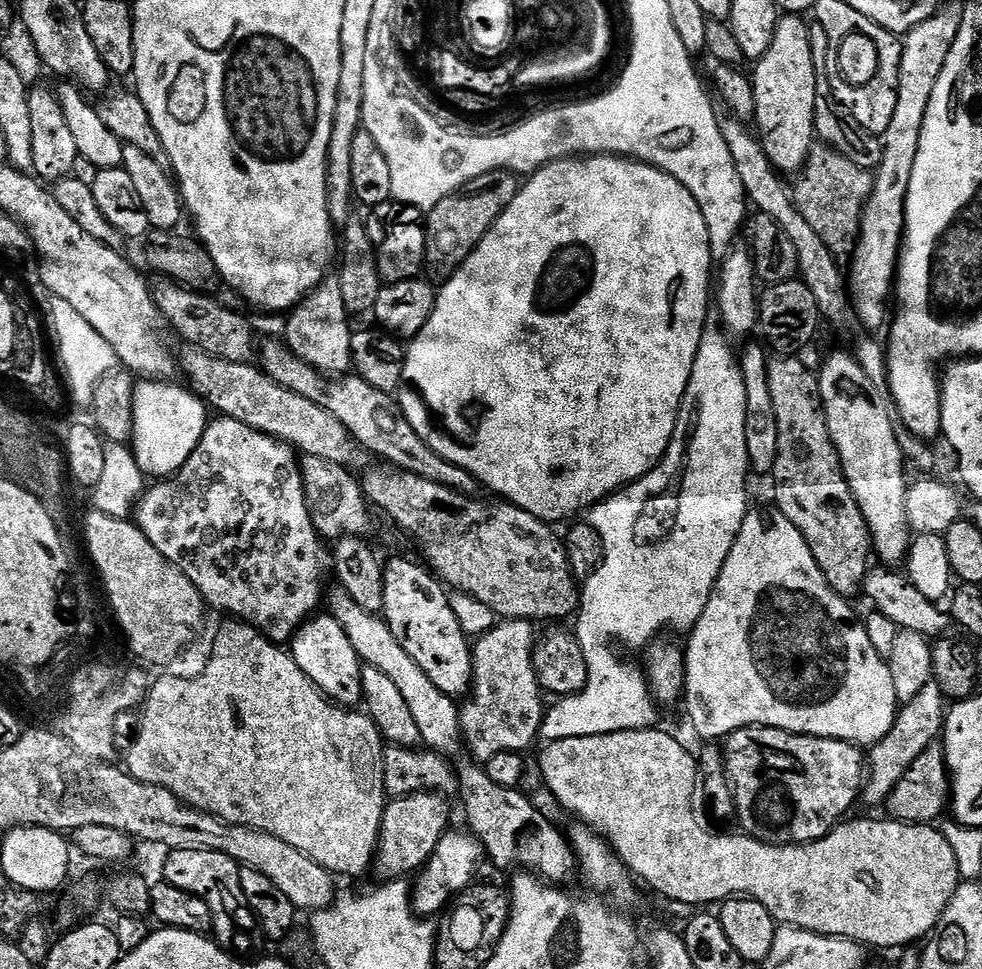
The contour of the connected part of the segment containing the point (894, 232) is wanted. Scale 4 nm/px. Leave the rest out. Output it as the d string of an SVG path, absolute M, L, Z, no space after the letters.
M945 2L933 16L926 18L926 22L918 22L918 26L911 28L902 40L904 49L902 66L898 70L898 106L882 137L882 162L874 170L872 193L860 223L860 241L850 257L852 269L846 272L846 288L856 310L856 319L861 325L865 324L872 334L876 334L884 319L886 324L890 316L888 300L890 304L904 243L904 207L910 190L910 174L914 174L914 158L918 158L922 122L926 122L930 94L934 94L934 86L938 86L938 74L942 74L942 66L946 66L946 57L950 55L950 46L954 46L958 38L963 17L963 3Z

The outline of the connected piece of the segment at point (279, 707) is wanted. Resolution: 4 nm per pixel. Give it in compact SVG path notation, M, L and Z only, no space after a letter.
M228 622L220 628L216 641L212 644L212 657L201 676L187 680L184 676L164 676L146 692L143 701L144 717L139 717L135 740L126 751L126 771L138 782L146 782L154 786L162 786L170 790L183 804L189 804L203 812L220 816L232 824L240 824L243 828L262 830L266 834L274 834L274 838L282 838L282 842L290 842L294 850L306 854L318 866L327 872L340 876L360 876L373 867L380 843L380 827L384 817L386 793L384 790L384 749L386 741L377 730L371 716L360 710L349 710L328 699L317 688L315 682L296 665L295 660L281 645L272 643L261 632L243 622Z

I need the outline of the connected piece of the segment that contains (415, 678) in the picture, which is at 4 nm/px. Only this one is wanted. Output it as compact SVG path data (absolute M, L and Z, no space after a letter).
M339 586L333 588L333 592L331 589L327 593L326 608L328 604L327 611L339 622L342 630L346 630L346 638L350 638L350 646L354 646L354 650L367 667L382 670L382 674L386 674L386 678L390 678L390 682L398 686L402 698L406 698L406 706L410 706L410 714L414 714L414 720L418 722L423 743L431 751L449 758L455 757L454 754L459 750L460 744L462 748L460 708L457 701L453 697L442 694L442 690L438 690L438 686L434 686L434 682L426 678L426 670L422 670L422 666L418 666L418 662L414 662L414 658L406 654L398 638L394 638L388 625L377 613L362 610L362 606L358 606L358 602L350 598L345 588Z

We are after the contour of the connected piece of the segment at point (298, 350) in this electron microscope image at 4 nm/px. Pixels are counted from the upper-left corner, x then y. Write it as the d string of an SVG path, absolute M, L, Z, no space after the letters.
M325 279L305 300L291 309L288 318L288 329L285 330L283 339L294 355L325 374L344 374L353 367L354 329L348 325L350 313L342 302L339 279Z

